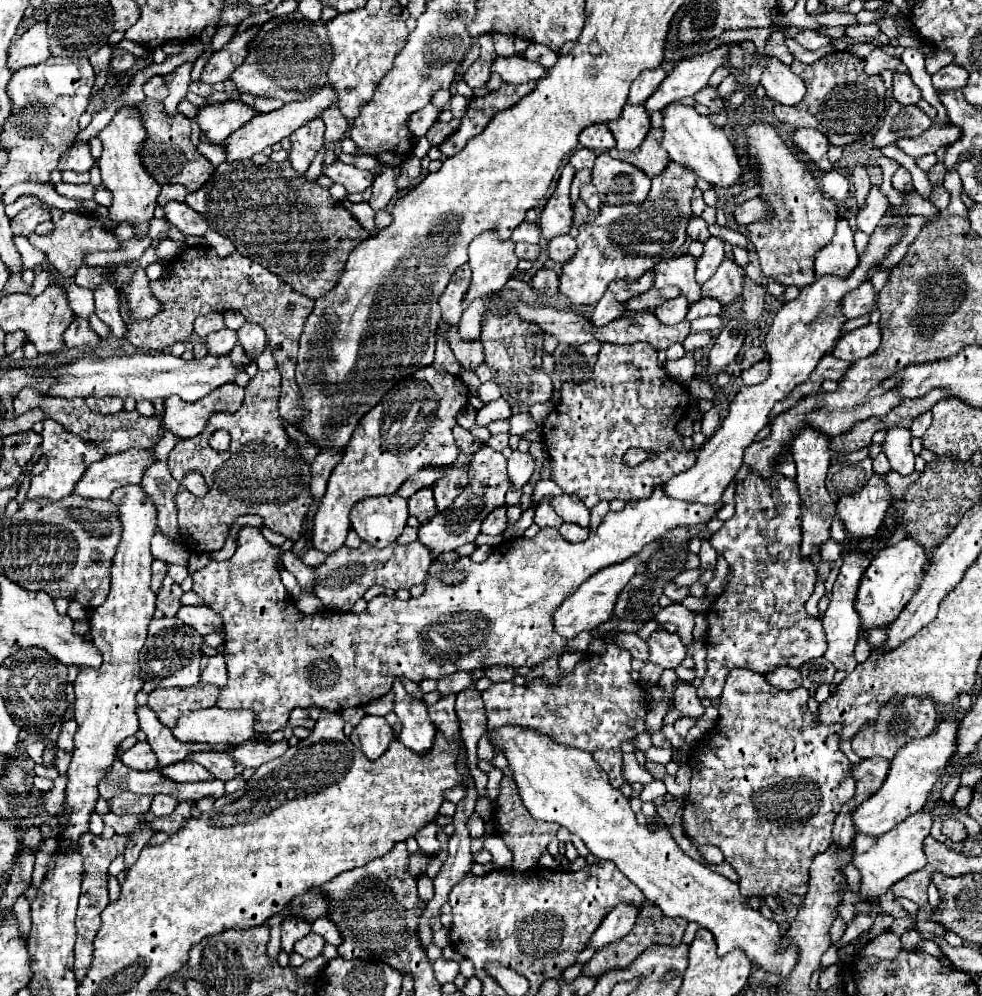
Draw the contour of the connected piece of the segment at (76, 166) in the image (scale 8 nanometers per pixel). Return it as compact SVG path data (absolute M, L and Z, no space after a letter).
M73 143L59 159L59 165L57 169L59 171L77 171L77 173L83 173L83 171L89 171L93 167L95 159L91 157L89 153L89 145L87 143Z

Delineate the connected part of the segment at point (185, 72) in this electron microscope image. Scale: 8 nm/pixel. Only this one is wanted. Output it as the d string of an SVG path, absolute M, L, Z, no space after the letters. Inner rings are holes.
M183 63L175 71L163 75L163 83L169 91L167 99L163 101L163 107L169 115L177 113L177 103L187 95L187 87L189 87L189 81L191 81L189 75L191 75L191 63Z

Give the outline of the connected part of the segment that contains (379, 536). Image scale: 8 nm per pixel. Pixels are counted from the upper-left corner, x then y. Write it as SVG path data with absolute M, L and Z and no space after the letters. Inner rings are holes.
M395 495L371 497L351 509L351 529L373 547L393 543L407 523L407 499Z

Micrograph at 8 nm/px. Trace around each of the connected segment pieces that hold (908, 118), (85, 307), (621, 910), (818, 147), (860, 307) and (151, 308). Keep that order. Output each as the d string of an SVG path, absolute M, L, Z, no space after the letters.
M893 101L885 113L883 125L875 133L873 143L877 149L881 149L903 137L919 137L931 127L931 123L933 121L927 117L927 113L917 105L901 105Z
M71 283L67 287L67 297L69 297L69 305L73 309L73 313L77 317L90 317L95 313L94 294L87 288L79 287L77 283Z
M617 905L615 911L611 911L603 923L599 925L599 929L595 931L595 935L589 939L587 943L587 949L601 949L601 947L607 947L609 943L617 941L617 939L623 939L631 927L635 925L635 919L637 919L637 907L635 905Z
M797 129L795 135L793 135L793 143L801 153L807 155L809 161L815 163L815 167L821 173L831 169L831 163L827 159L829 141L821 131L817 131L817 129Z
M867 281L843 299L843 313L847 319L861 317L873 309L875 301L877 301L877 293L873 289L873 283Z
M137 267L131 275L131 281L125 283L119 291L125 293L125 301L129 305L129 315L135 317L137 321L143 319L153 319L155 313L163 309L163 303L151 295L151 281L145 273L145 269Z

